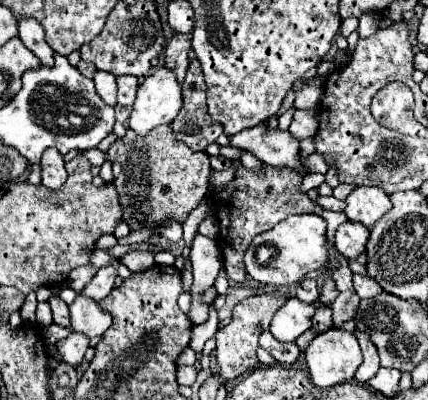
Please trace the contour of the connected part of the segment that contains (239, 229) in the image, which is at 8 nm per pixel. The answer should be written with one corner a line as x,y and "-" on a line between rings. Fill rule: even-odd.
302,163
300,171
294,171
292,167
270,167
262,165
256,171
250,171
246,167
236,169
236,177
222,187
222,191
214,191
208,195
210,205
214,205
214,215
218,219
218,245
222,249
222,261
226,267
226,273
232,281
242,283
246,279
246,269
244,269
244,253
250,245
250,241
272,229
278,221
286,219
288,215
296,213
320,213
326,223
328,223
328,233
336,233
336,229
346,221
344,213
334,213
322,209
316,201
312,201
306,193
300,191
302,179
308,175
308,167
-
224,229
226,229
226,239
224,239

